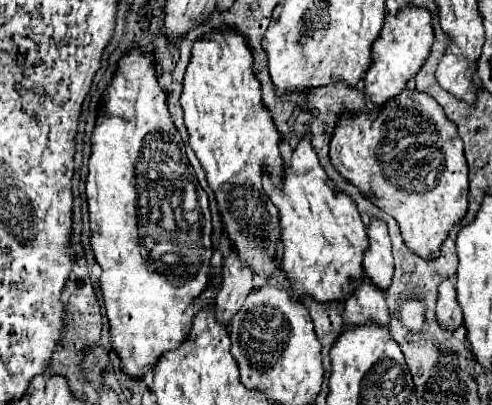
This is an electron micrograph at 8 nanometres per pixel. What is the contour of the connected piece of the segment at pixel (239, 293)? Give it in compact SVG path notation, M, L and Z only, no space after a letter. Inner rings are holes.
M234 245L224 257L222 265L222 287L216 297L216 319L222 325L228 325L232 315L242 307L246 293L252 289L252 271L248 267L242 267L242 259L238 251L234 251Z

